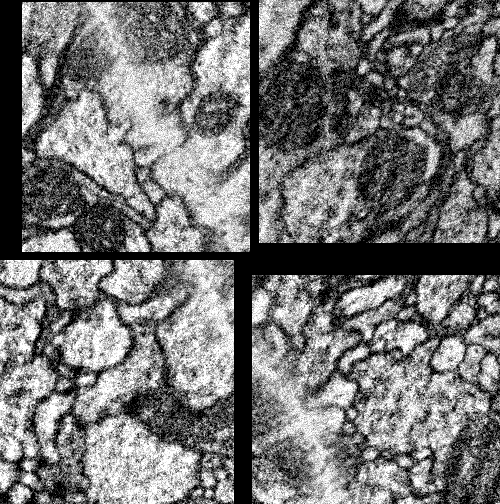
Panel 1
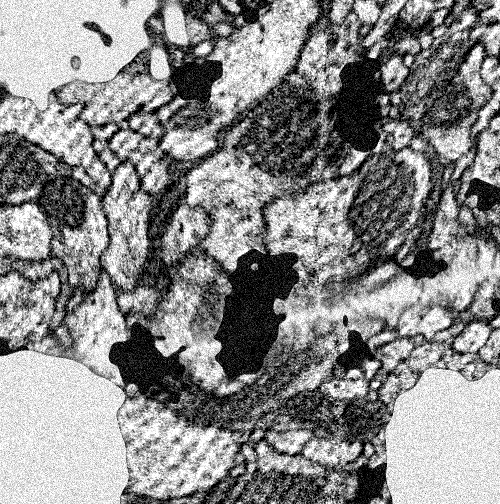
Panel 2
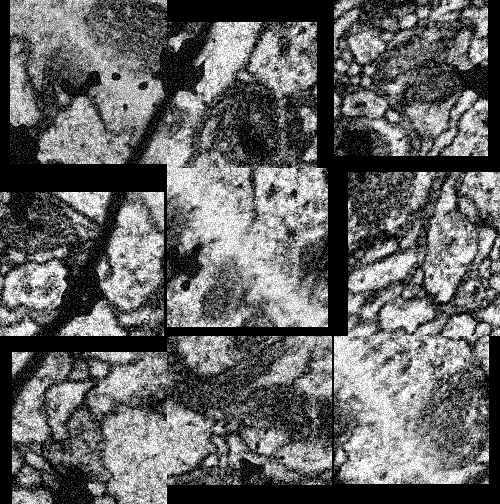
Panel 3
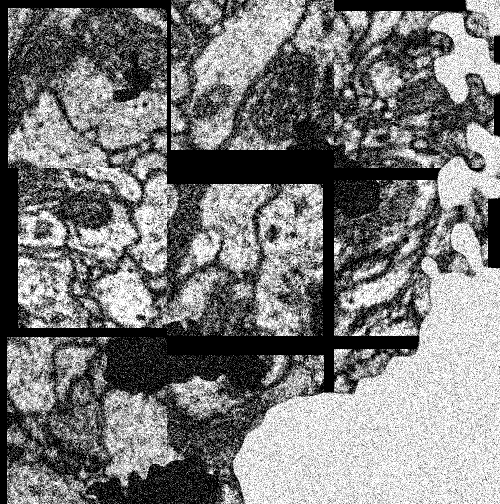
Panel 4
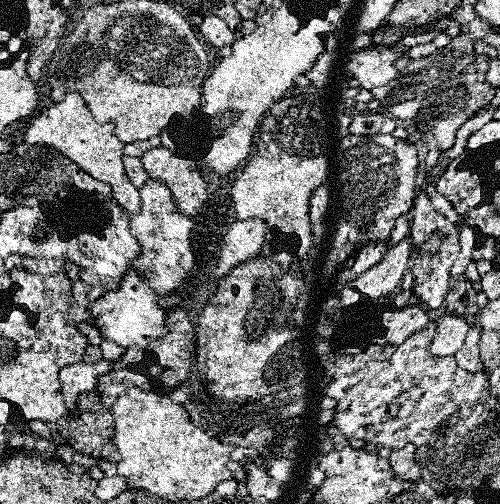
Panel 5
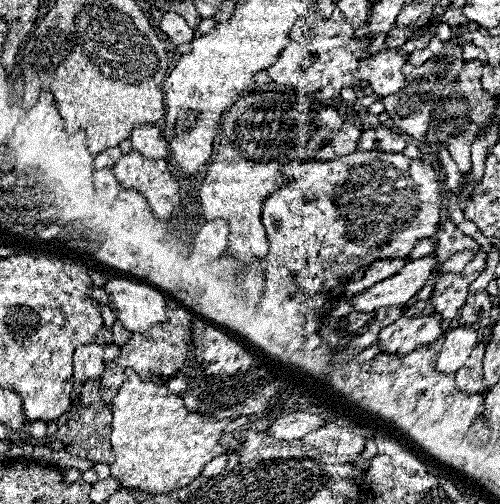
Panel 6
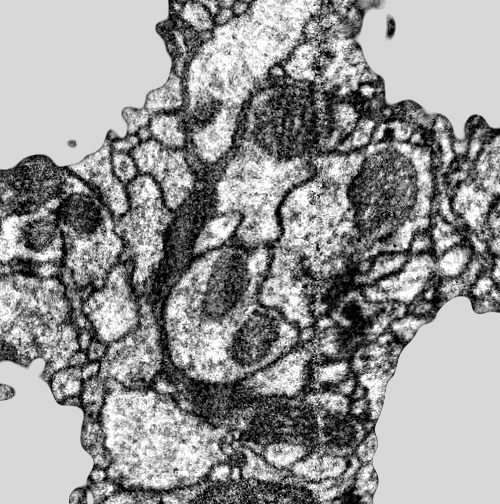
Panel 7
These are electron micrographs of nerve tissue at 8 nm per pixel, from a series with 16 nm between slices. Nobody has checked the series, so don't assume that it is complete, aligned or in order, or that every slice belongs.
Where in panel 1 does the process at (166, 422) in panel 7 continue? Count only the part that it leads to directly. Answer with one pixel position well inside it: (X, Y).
(130, 474)

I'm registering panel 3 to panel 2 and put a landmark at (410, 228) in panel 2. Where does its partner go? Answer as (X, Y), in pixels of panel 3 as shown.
(409, 211)

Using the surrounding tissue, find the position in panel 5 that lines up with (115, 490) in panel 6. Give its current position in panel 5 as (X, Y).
(124, 490)

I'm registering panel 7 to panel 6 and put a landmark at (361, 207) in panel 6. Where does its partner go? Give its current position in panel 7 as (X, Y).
(369, 197)

